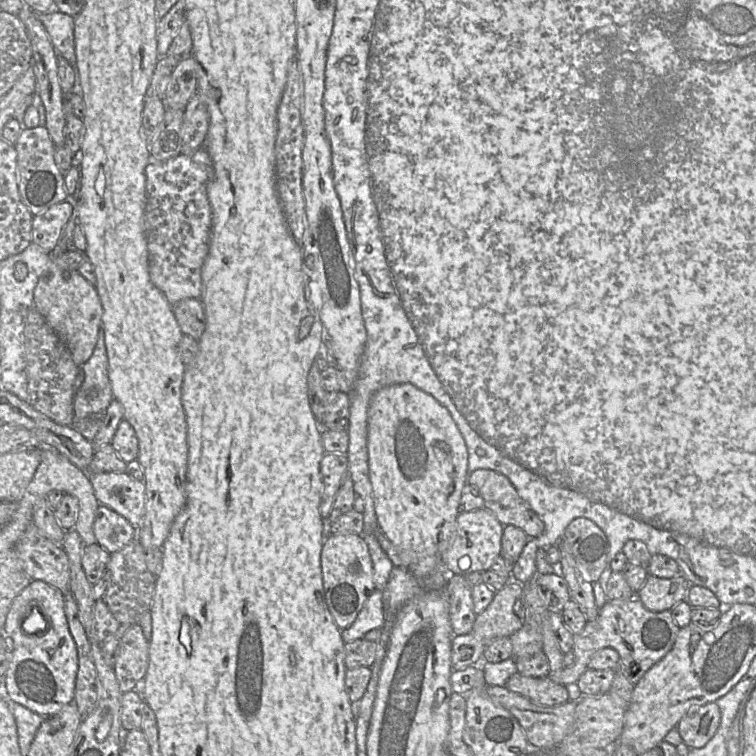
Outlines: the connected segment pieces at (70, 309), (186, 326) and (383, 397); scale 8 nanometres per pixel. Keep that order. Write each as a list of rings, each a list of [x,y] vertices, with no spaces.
[[[74,208],[74,215],[64,226],[56,251],[52,254],[51,264],[39,278],[34,289],[34,307],[63,340],[71,352],[75,364],[81,367],[92,356],[97,344],[103,310],[95,286],[89,283],[77,270],[56,261],[59,254],[76,250],[73,242],[73,231],[76,224]]]
[[[184,299],[173,306],[173,311],[182,333],[199,340],[206,327],[206,316],[201,299]]]
[[[396,384],[379,389],[372,397],[368,454],[377,525],[397,550],[417,555],[407,569],[422,580],[442,564],[442,553],[455,535],[459,502],[468,476],[465,441],[449,411],[436,399],[412,384]]]

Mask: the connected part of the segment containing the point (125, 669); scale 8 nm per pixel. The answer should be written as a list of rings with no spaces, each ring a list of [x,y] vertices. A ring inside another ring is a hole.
[[[132,624],[120,638],[115,674],[123,693],[137,690],[149,665],[149,643],[141,625]]]

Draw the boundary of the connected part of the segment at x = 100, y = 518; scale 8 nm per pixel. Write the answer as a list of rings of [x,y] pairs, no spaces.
[[[100,504],[94,521],[96,543],[110,554],[121,550],[133,539],[137,539],[137,528],[124,516]]]

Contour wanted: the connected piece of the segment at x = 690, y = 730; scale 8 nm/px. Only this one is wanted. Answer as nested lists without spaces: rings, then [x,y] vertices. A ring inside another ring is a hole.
[[[715,702],[692,708],[678,723],[682,741],[690,748],[704,747],[717,732],[721,712]]]

